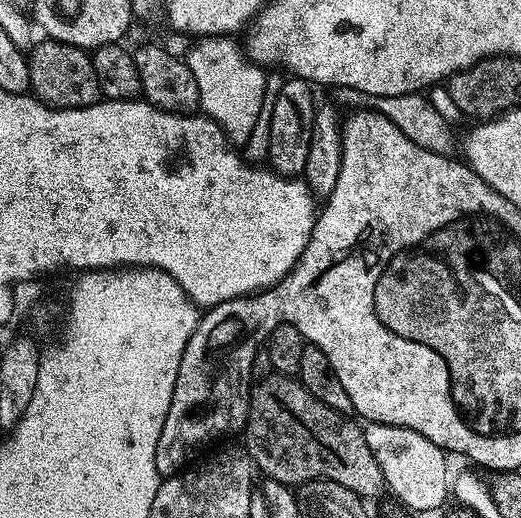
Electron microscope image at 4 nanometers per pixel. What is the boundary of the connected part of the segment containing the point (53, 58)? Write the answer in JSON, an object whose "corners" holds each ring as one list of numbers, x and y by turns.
{"corners":[[42,38,28,52,29,85,32,94,54,109,66,107,90,107,102,102,99,77,95,77,95,65,88,50,60,43,57,39]]}

